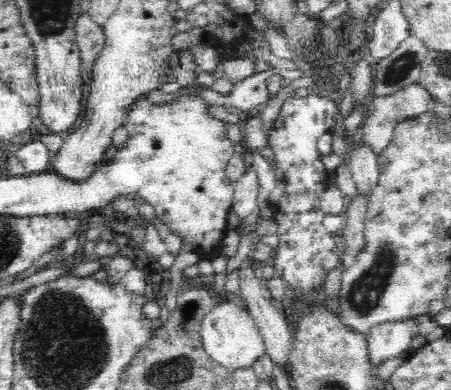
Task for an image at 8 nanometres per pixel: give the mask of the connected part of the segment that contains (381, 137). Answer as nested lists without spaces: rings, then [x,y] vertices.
[[[418,82],[391,94],[391,96],[381,96],[381,98],[370,97],[371,101],[367,103],[365,120],[361,124],[361,140],[372,154],[379,156],[393,138],[394,130],[397,124],[405,119],[413,118],[423,114],[432,105],[432,96]]]

